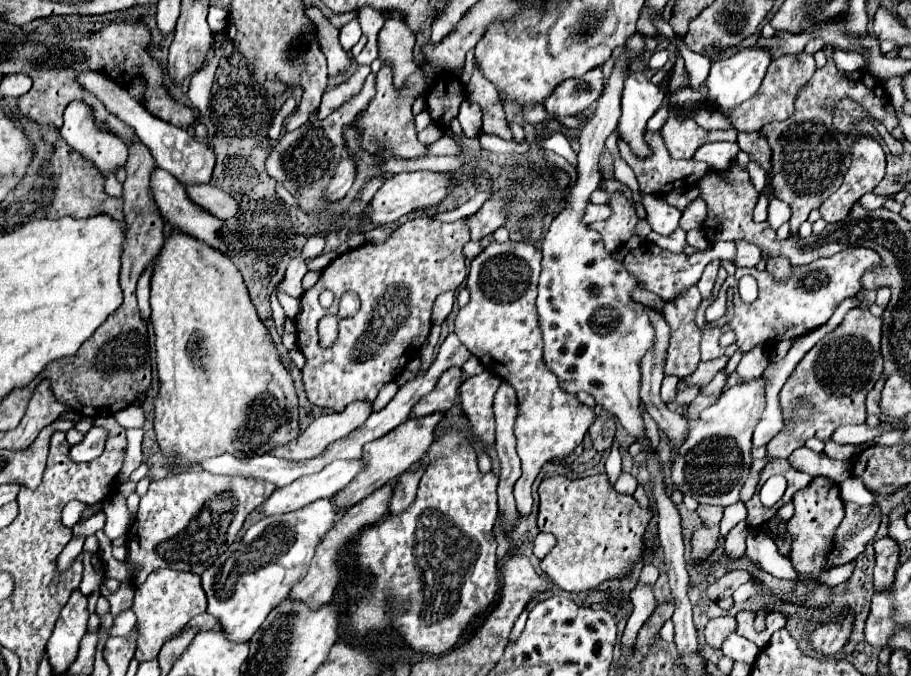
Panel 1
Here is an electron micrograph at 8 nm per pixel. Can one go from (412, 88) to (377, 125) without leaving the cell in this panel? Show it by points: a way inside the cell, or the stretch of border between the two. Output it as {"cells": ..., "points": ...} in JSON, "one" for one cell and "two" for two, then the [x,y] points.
{"cells":"one","points":[[384,123]]}

